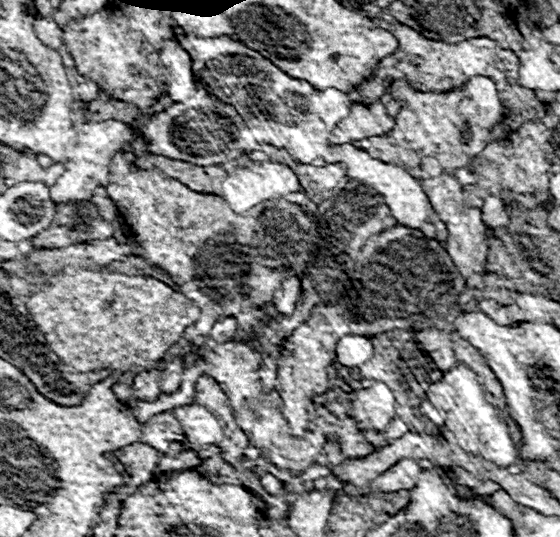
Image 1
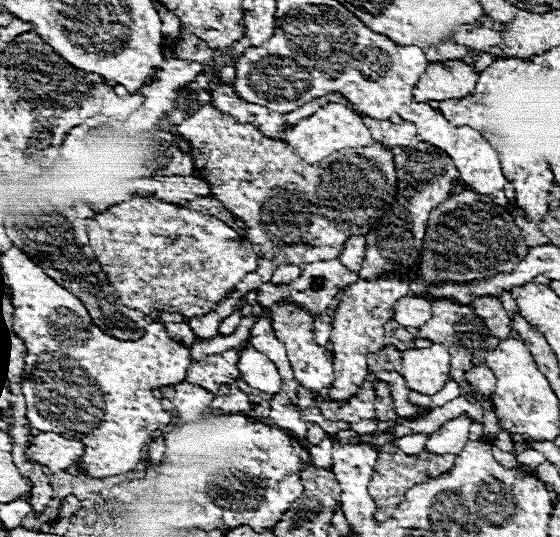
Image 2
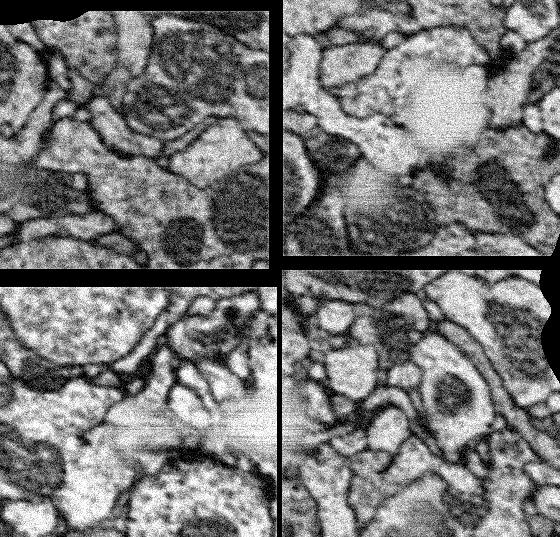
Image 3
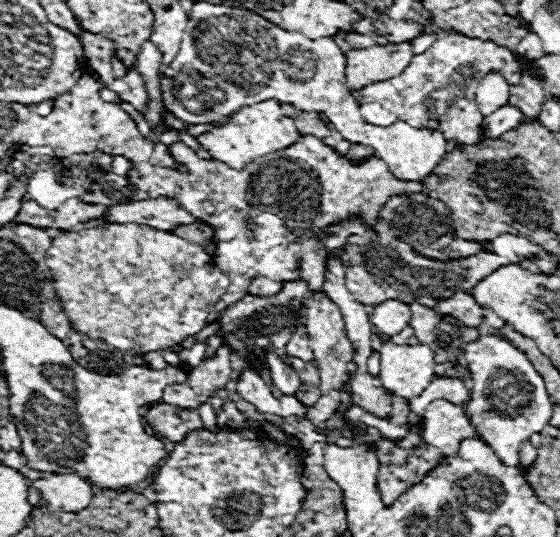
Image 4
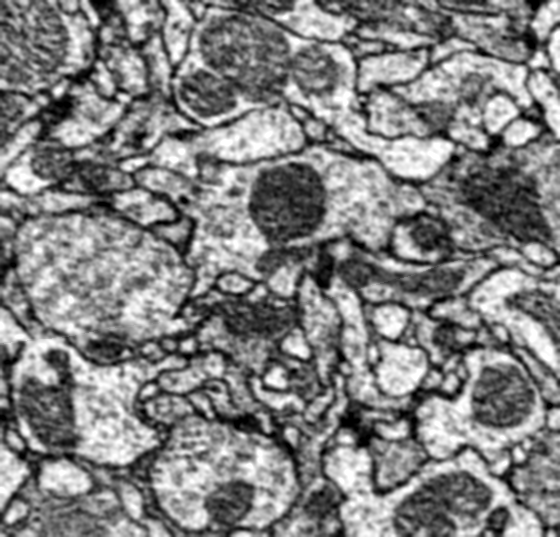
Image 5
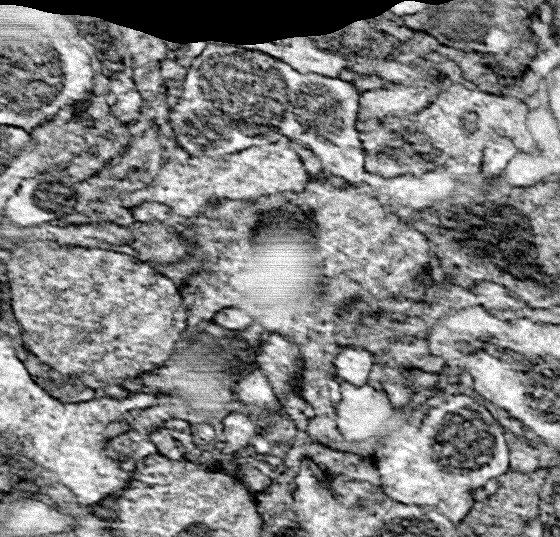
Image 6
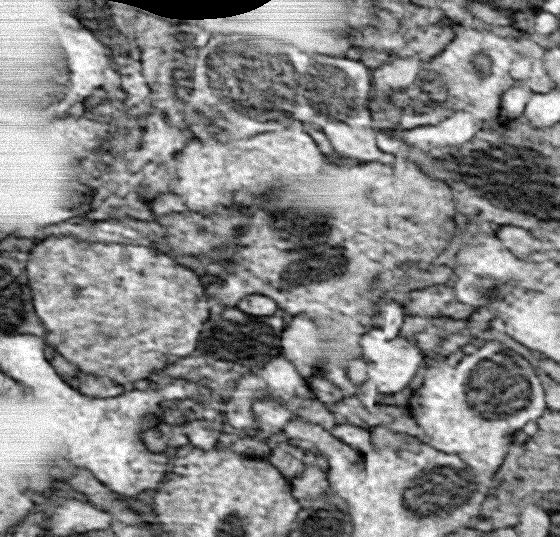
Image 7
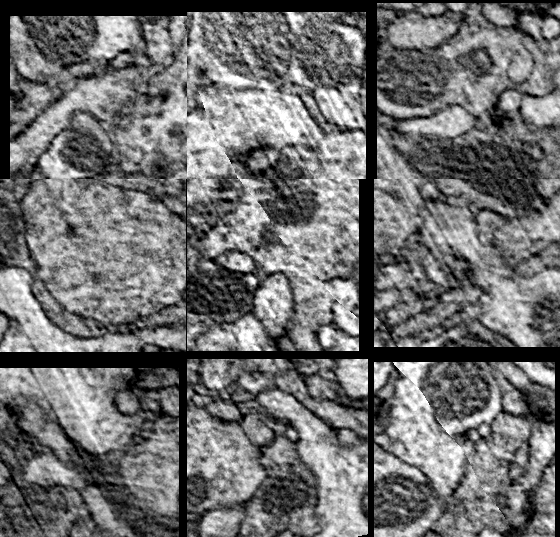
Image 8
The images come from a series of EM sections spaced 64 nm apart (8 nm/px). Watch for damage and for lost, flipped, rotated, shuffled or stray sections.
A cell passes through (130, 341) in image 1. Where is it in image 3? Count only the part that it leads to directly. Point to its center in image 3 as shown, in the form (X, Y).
(74, 306)

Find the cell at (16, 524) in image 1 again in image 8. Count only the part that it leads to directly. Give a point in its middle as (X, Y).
(45, 470)

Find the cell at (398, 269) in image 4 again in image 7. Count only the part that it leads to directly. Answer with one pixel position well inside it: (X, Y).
(397, 286)

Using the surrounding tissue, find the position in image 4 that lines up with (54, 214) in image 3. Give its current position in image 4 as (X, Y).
(121, 203)

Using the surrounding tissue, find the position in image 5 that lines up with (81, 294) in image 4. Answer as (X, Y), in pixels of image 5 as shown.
(49, 284)

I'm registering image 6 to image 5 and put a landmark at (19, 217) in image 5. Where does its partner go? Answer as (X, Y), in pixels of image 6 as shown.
(16, 250)

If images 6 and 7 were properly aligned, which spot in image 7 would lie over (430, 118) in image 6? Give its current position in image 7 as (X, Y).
(445, 65)

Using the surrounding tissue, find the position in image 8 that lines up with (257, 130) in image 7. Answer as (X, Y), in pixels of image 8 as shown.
(247, 86)

